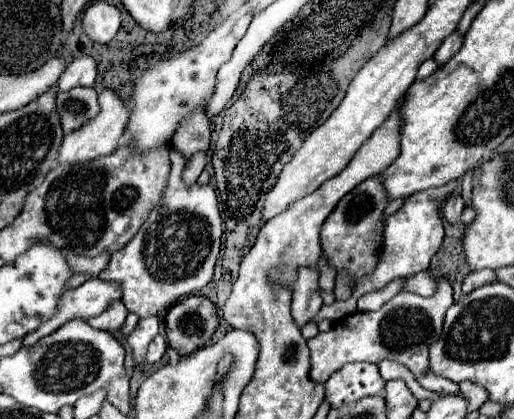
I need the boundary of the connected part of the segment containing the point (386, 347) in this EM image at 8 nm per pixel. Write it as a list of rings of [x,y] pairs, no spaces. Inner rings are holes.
[[[433,276],[439,284],[437,294],[431,298],[423,298],[419,294],[397,294],[391,298],[383,308],[375,312],[361,312],[349,314],[337,322],[329,332],[319,332],[311,338],[311,378],[315,382],[325,384],[333,372],[341,370],[349,362],[373,362],[379,364],[381,360],[393,360],[407,366],[417,382],[433,392],[459,392],[459,386],[447,378],[441,378],[429,370],[429,346],[441,338],[443,320],[447,308],[453,304],[453,290],[451,284],[443,278]]]

